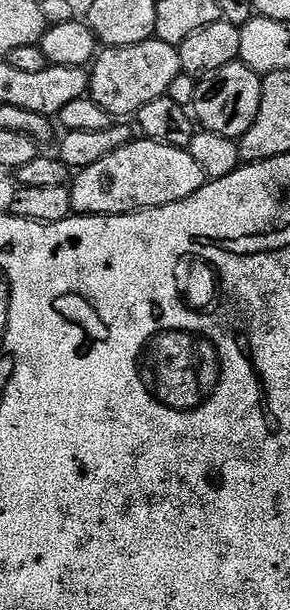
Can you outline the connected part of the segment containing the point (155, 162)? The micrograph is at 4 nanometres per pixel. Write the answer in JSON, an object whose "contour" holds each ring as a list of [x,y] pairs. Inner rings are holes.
{"contour":[[[138,137],[73,176],[69,184],[72,212],[74,215],[130,215],[133,211],[151,211],[153,207],[192,197],[207,181],[204,169],[196,165],[187,148],[160,145]]]}

